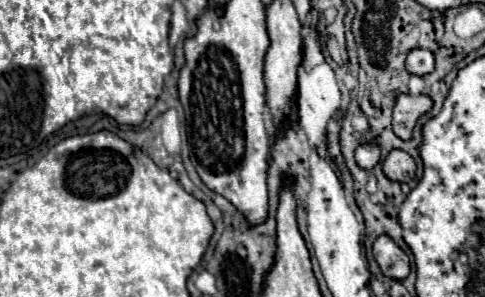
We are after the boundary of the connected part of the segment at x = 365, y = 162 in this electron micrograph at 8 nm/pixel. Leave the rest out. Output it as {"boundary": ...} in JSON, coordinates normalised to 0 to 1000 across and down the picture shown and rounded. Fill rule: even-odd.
{"boundary":[[[767,478],[742,485],[742,492],[734,498],[730,532],[734,532],[734,552],[738,552],[742,566],[751,566],[751,572],[763,579],[763,572],[784,545],[784,498],[779,498],[775,485],[767,485]]]}

